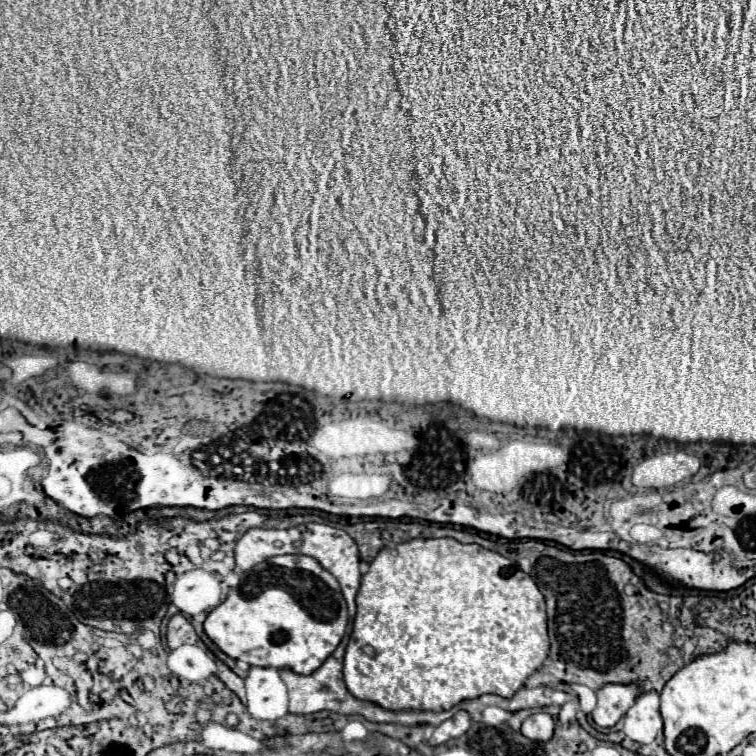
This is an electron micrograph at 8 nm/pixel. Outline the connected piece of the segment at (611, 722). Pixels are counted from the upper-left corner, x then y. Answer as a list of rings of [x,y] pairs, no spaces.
[[[607,684],[597,692],[597,706],[591,712],[593,722],[599,728],[611,728],[619,722],[619,718],[625,714],[627,708],[635,702],[635,686],[623,686],[623,684]]]

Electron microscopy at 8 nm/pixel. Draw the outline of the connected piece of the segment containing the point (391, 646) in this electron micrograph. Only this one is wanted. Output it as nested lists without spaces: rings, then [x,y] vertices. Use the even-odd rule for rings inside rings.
[[[415,538],[397,546],[383,548],[375,560],[369,564],[369,572],[361,578],[361,588],[357,594],[357,616],[353,624],[353,634],[345,652],[343,660],[343,678],[347,684],[347,690],[357,698],[371,704],[377,704],[385,710],[401,712],[401,710],[429,710],[429,712],[441,712],[451,710],[463,700],[475,700],[483,694],[497,694],[503,698],[511,698],[517,690],[525,686],[525,680],[537,672],[545,658],[549,656],[549,636],[547,636],[547,614],[545,614],[545,600],[539,592],[535,580],[521,572],[521,568],[511,562],[509,558],[485,550],[479,544],[461,544],[453,538]],[[365,648],[371,648],[373,654],[367,654]]]

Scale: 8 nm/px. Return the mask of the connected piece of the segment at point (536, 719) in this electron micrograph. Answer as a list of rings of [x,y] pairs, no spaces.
[[[531,714],[523,726],[521,734],[533,742],[549,742],[553,736],[553,718],[549,714]]]

